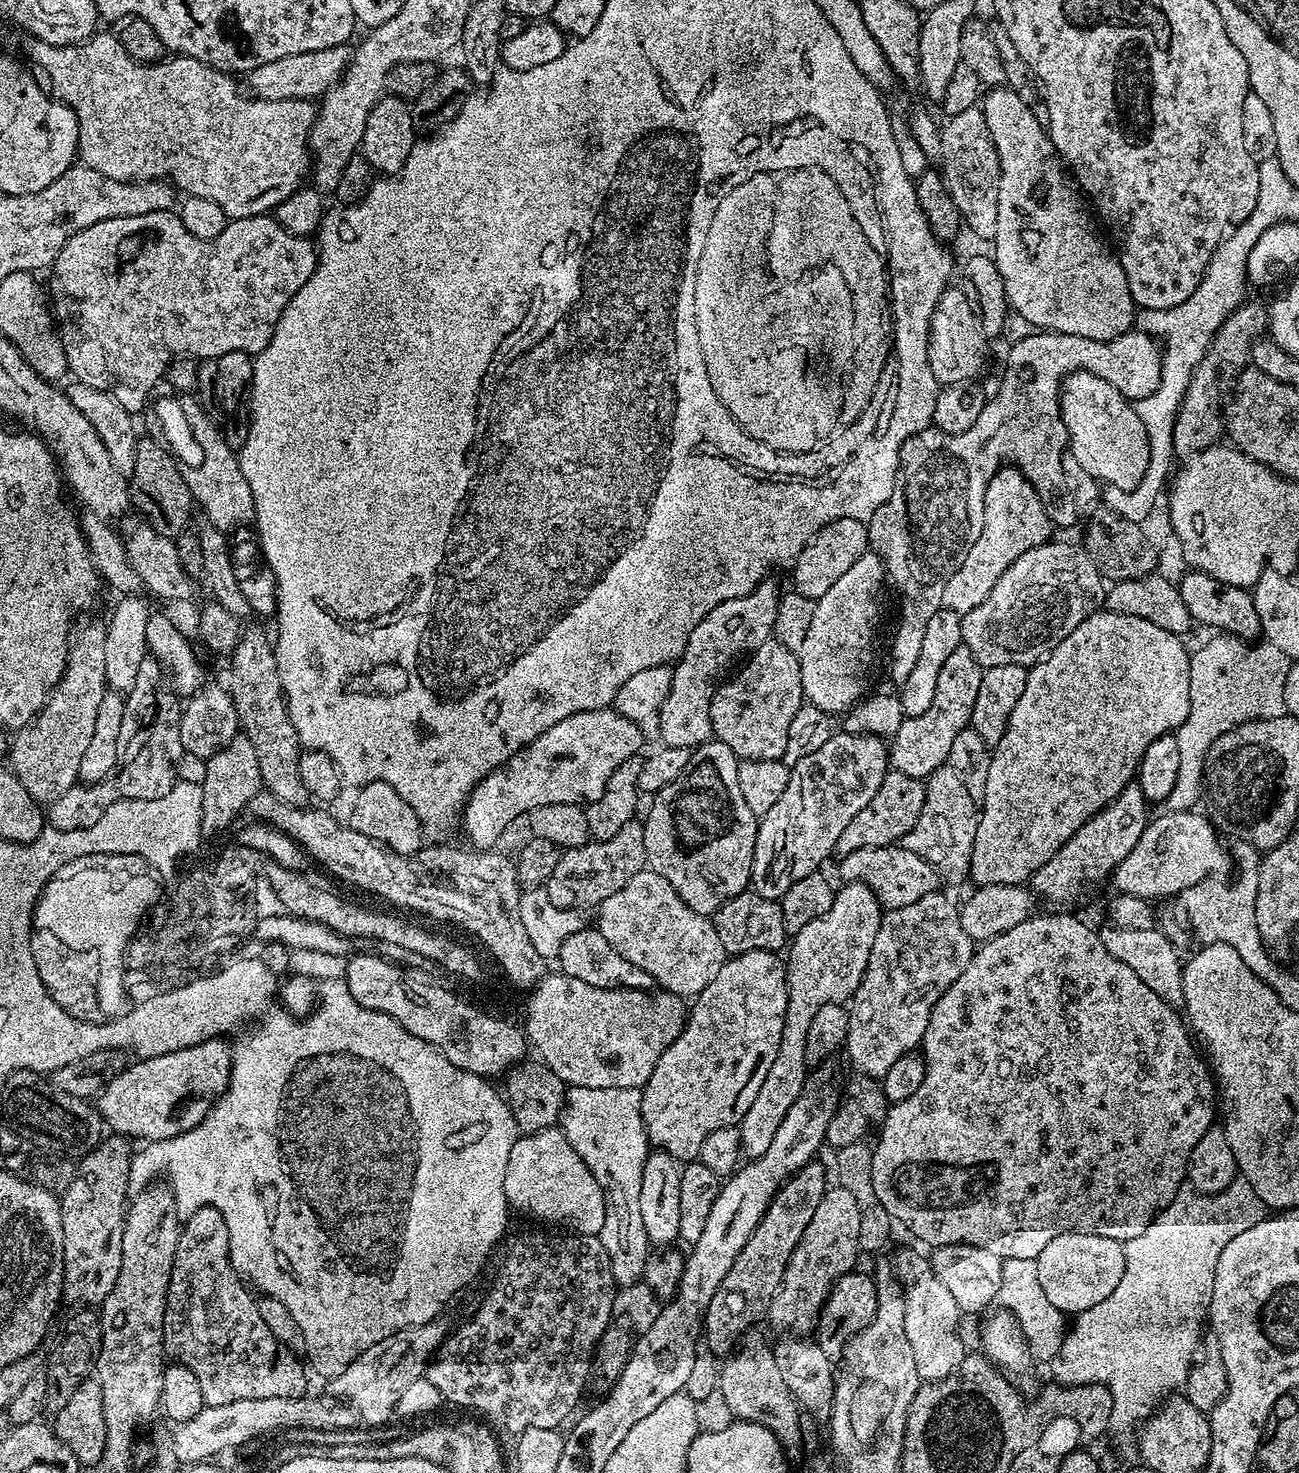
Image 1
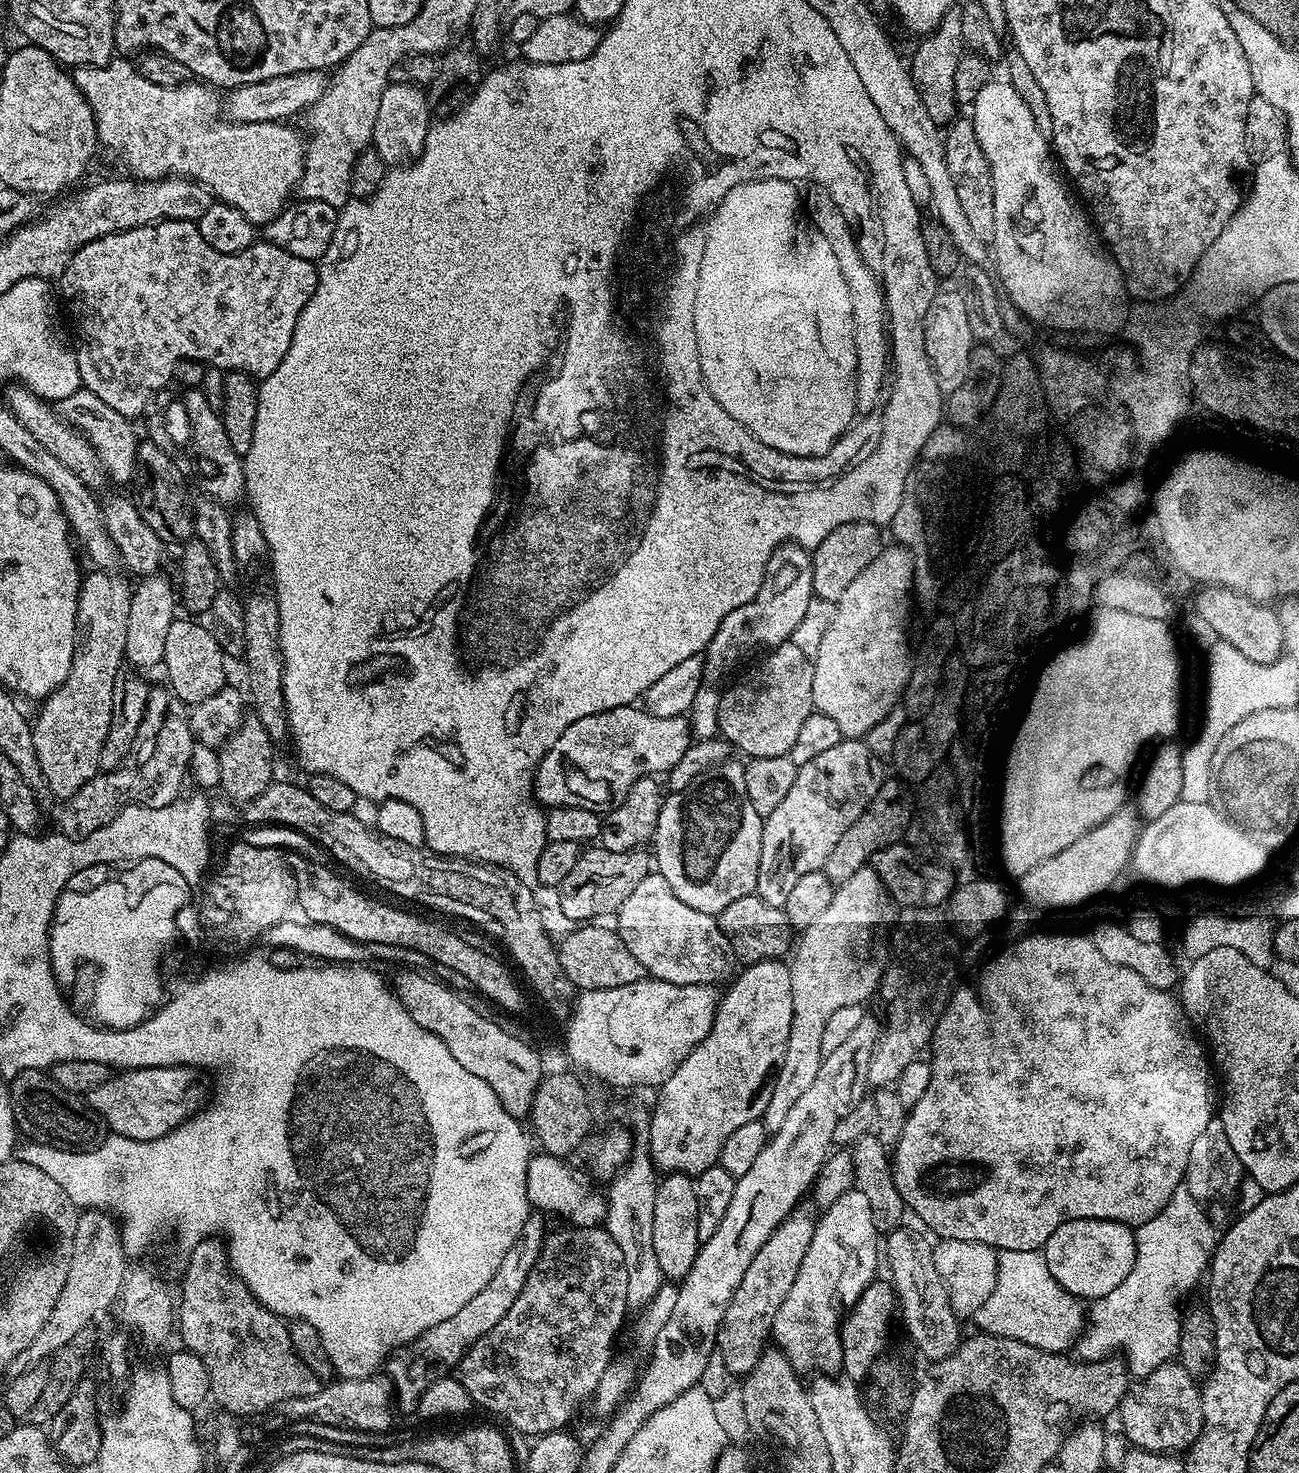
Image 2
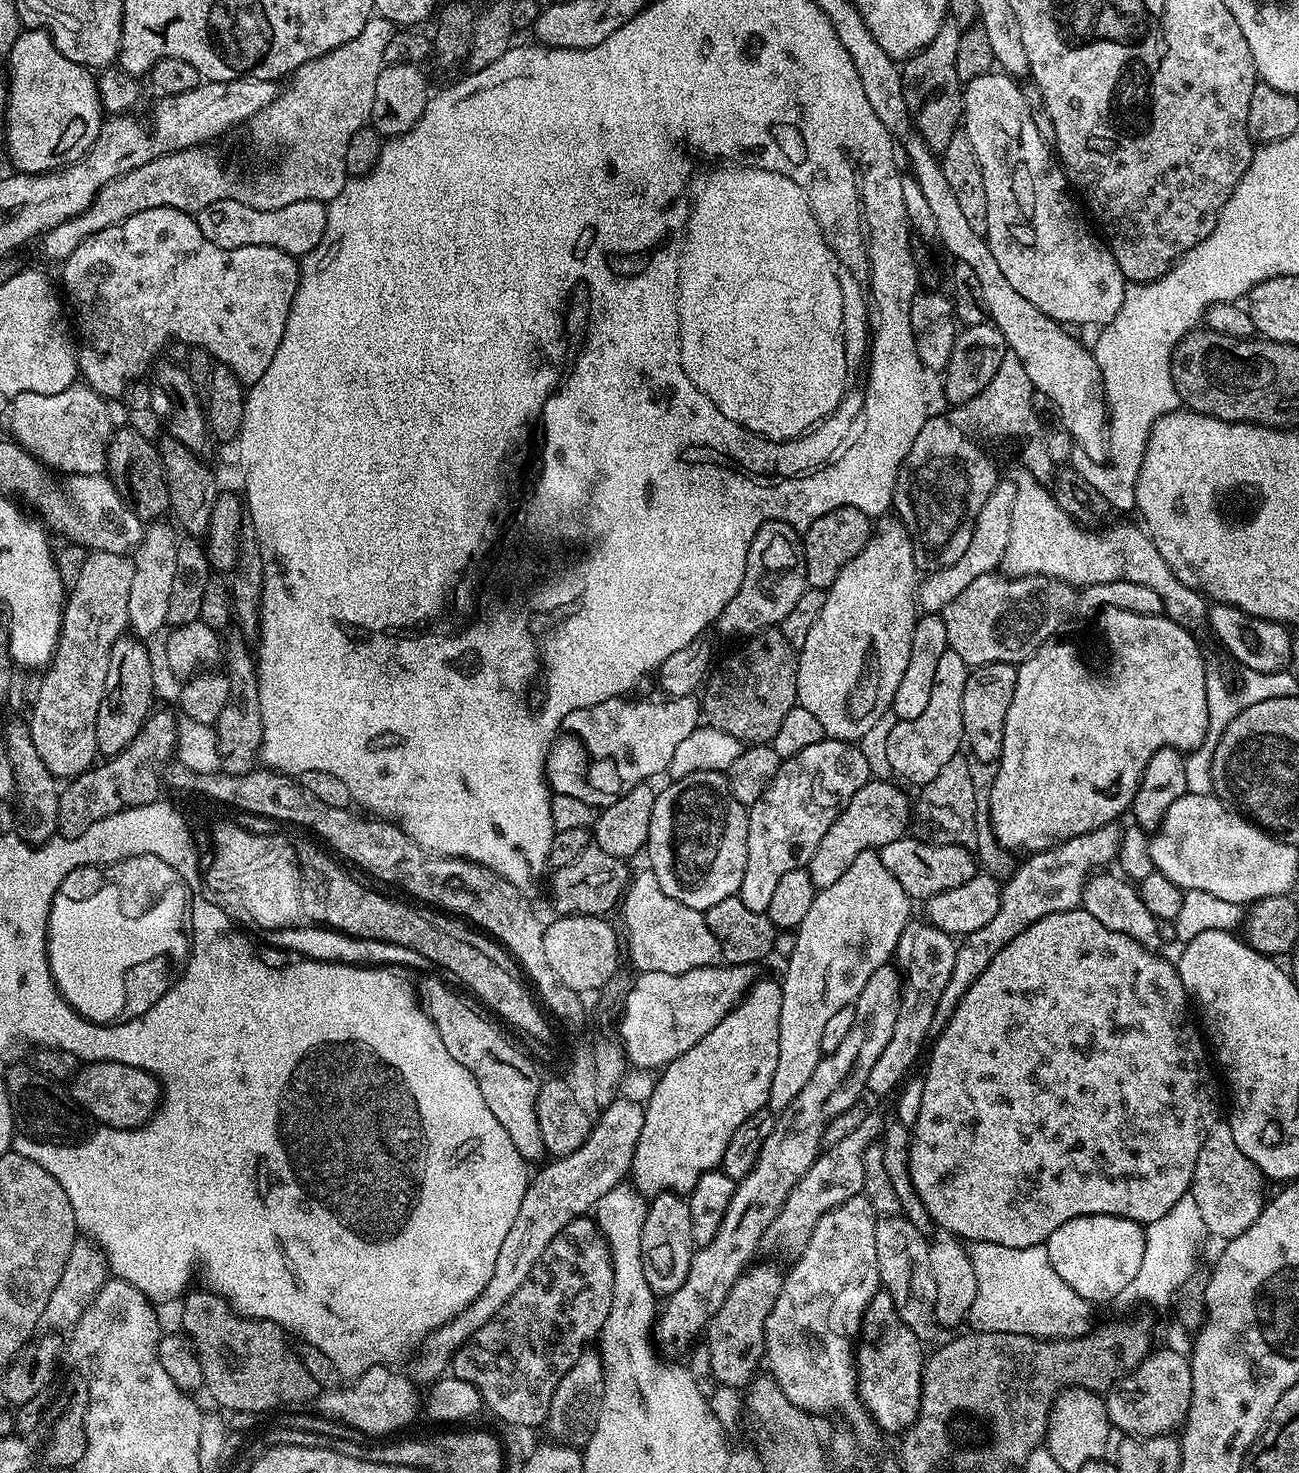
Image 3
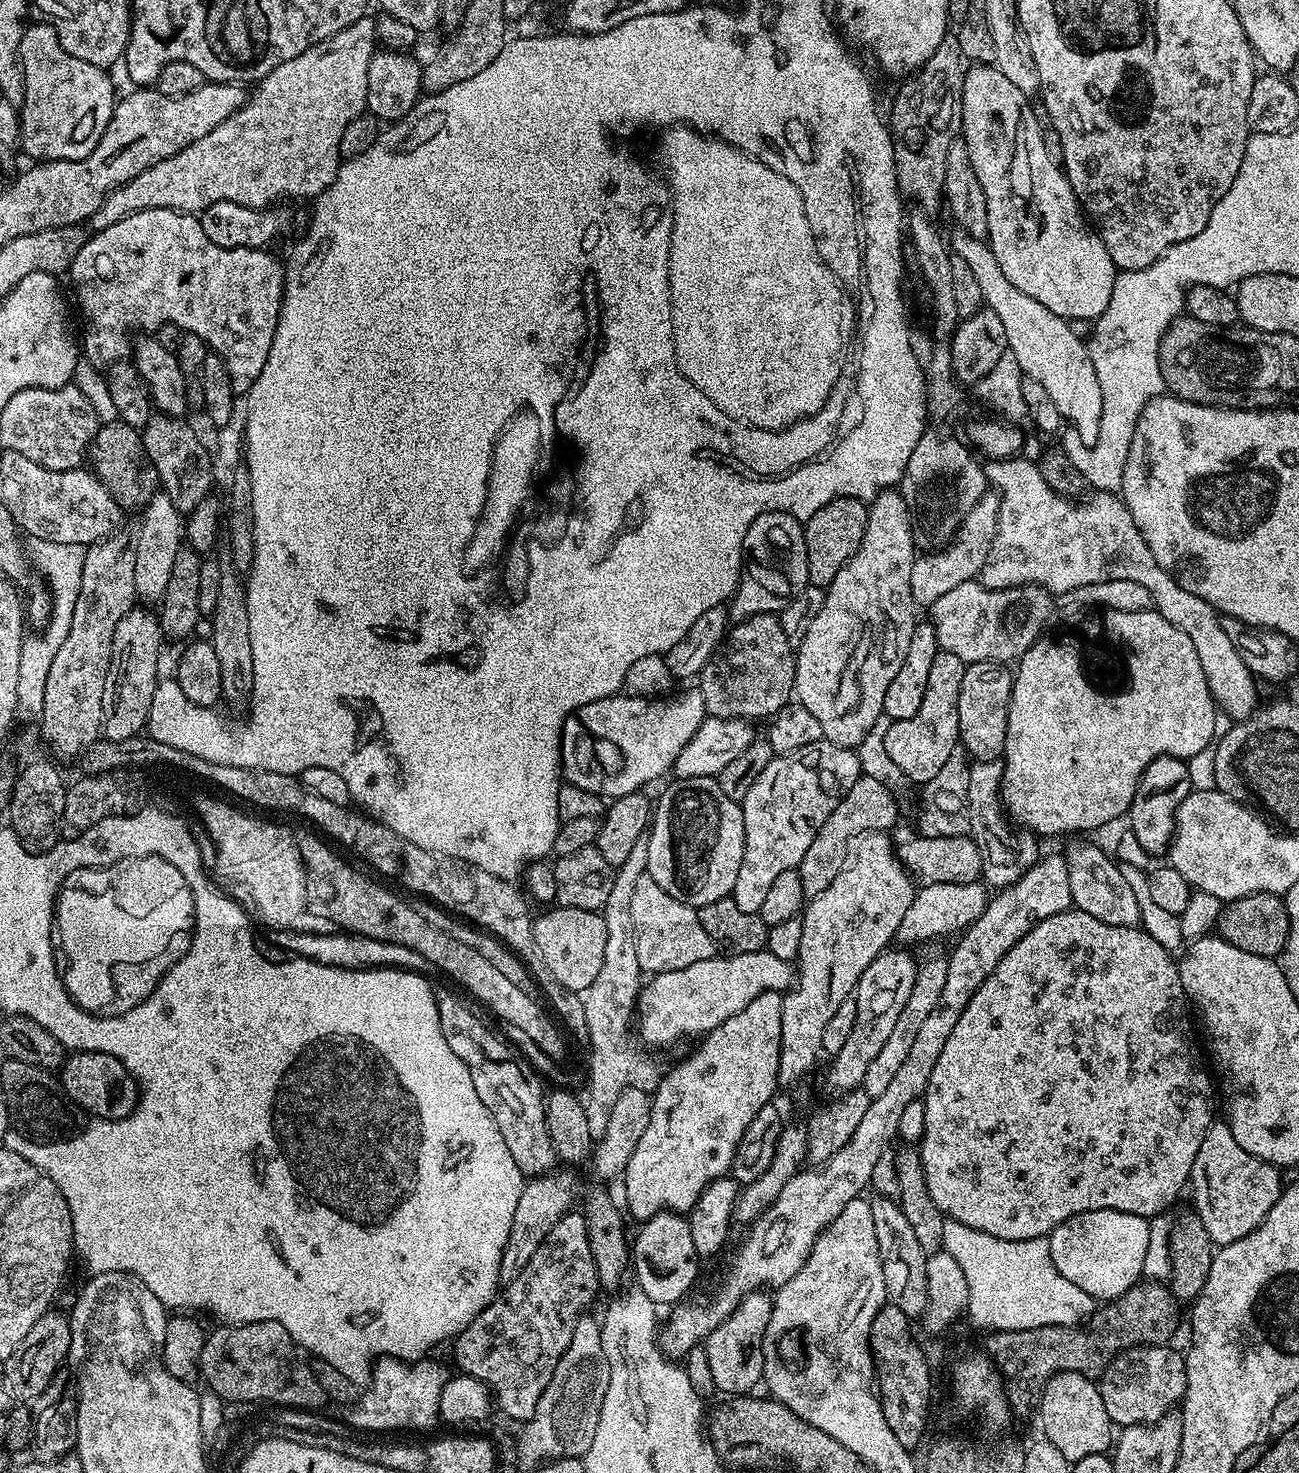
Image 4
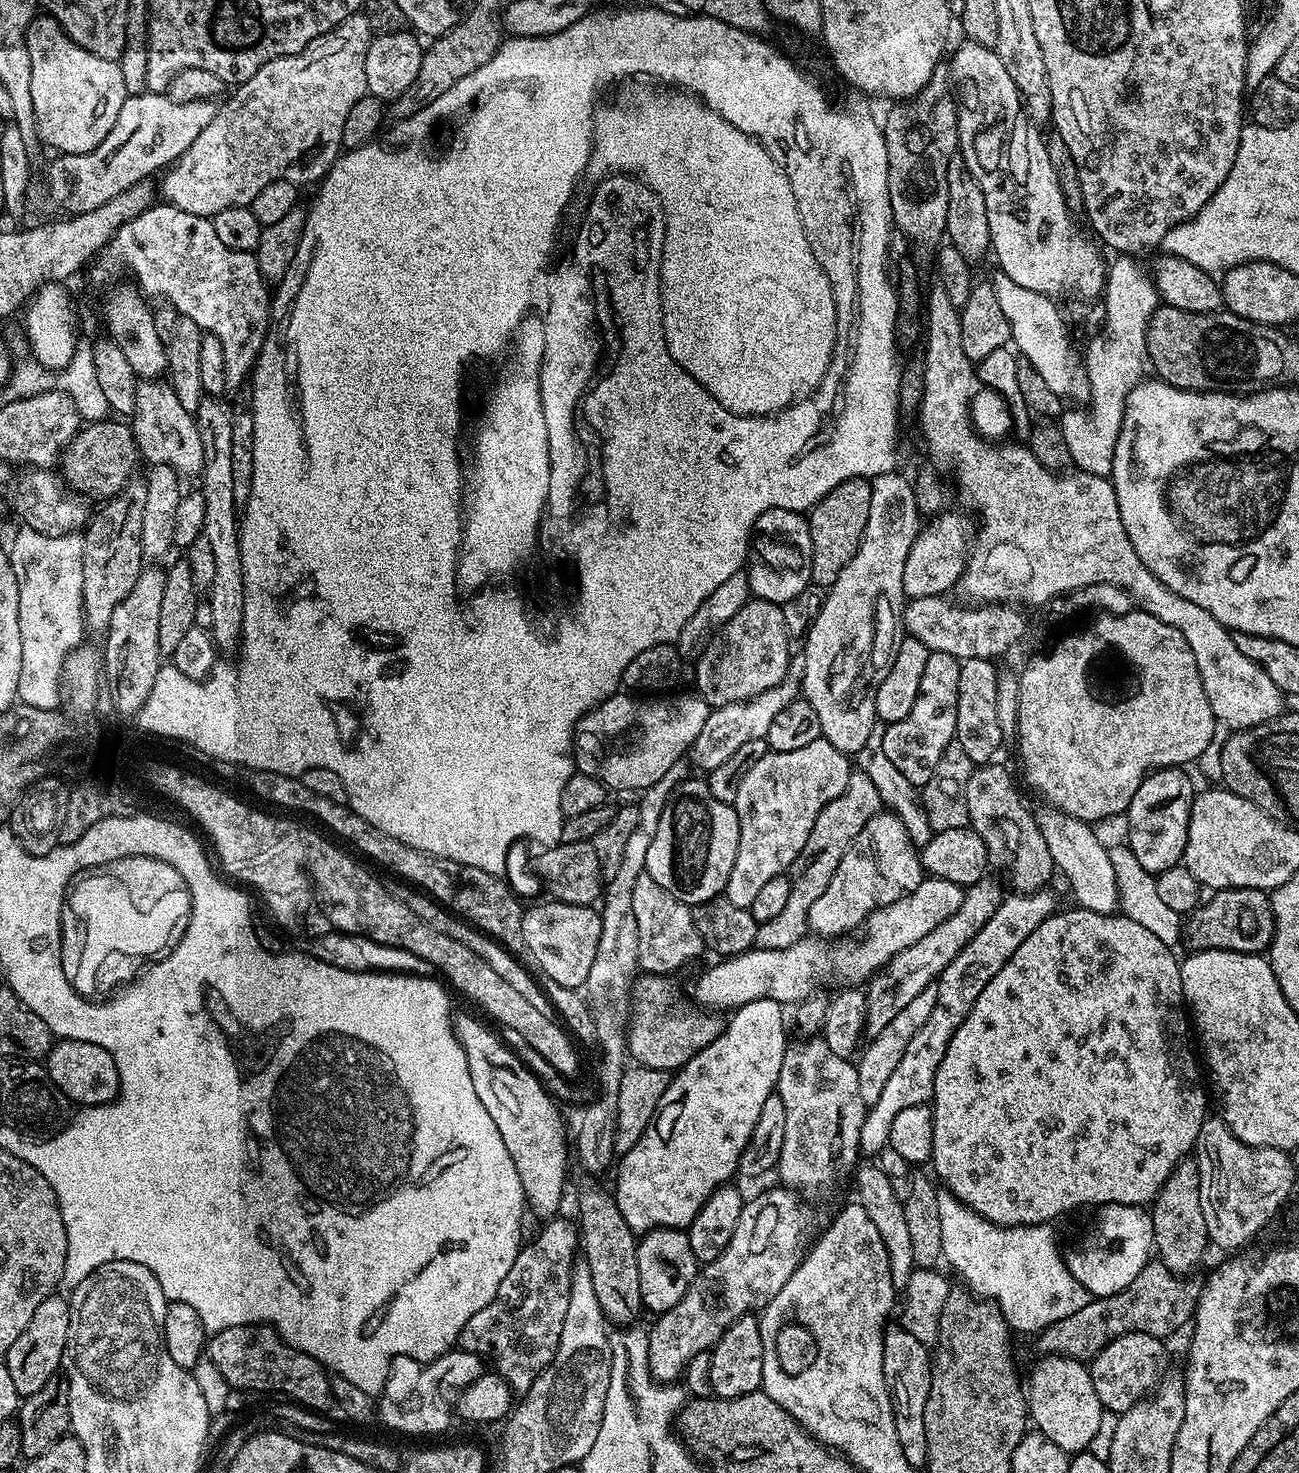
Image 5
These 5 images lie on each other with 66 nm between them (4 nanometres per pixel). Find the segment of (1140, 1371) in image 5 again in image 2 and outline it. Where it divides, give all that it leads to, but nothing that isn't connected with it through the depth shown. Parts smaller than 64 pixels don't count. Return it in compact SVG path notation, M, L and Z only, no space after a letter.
M1169 1362L1158 1366L1139 1382L1133 1383L1128 1393L1122 1398L1118 1409L1120 1424L1124 1427L1124 1436L1132 1448L1140 1448L1143 1452L1166 1452L1180 1454L1189 1449L1193 1439L1199 1435L1204 1426L1201 1398L1201 1385L1197 1377L1186 1371L1179 1362Z

